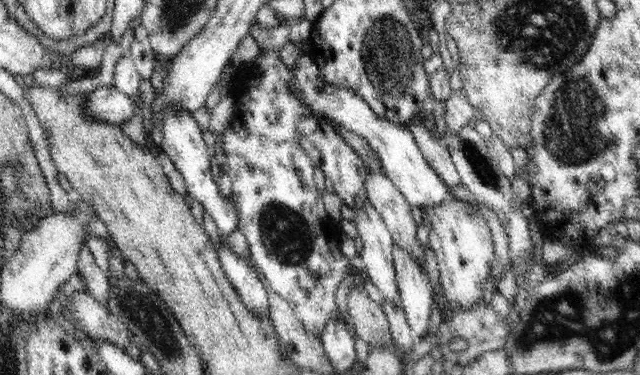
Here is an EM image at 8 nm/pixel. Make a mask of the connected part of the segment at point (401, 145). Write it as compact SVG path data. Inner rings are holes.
M302 54L299 57L295 71L289 74L291 74L291 86L295 88L297 98L300 98L310 115L322 120L335 121L368 141L379 156L385 174L392 179L397 190L404 195L410 206L423 208L426 205L438 205L452 200L453 195L448 185L428 165L414 135L407 127L376 116L363 97L354 89L327 81L326 77L320 75L318 65L308 54Z

